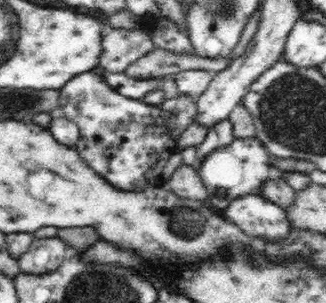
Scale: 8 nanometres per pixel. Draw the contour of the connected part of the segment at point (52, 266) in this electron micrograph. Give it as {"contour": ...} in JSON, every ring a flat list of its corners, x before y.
{"contour":[[36,238,34,244,20,256,21,273,45,274,56,270,66,258,66,244,60,238]]}

